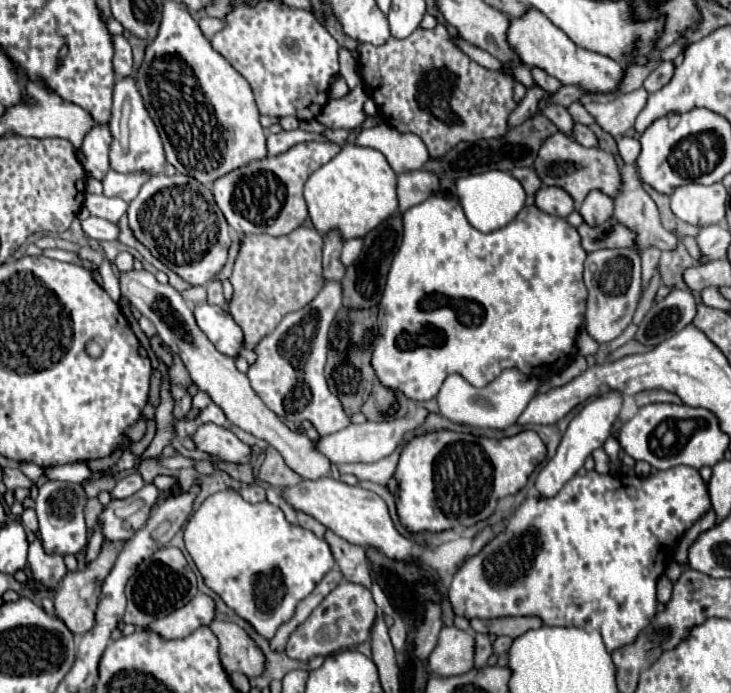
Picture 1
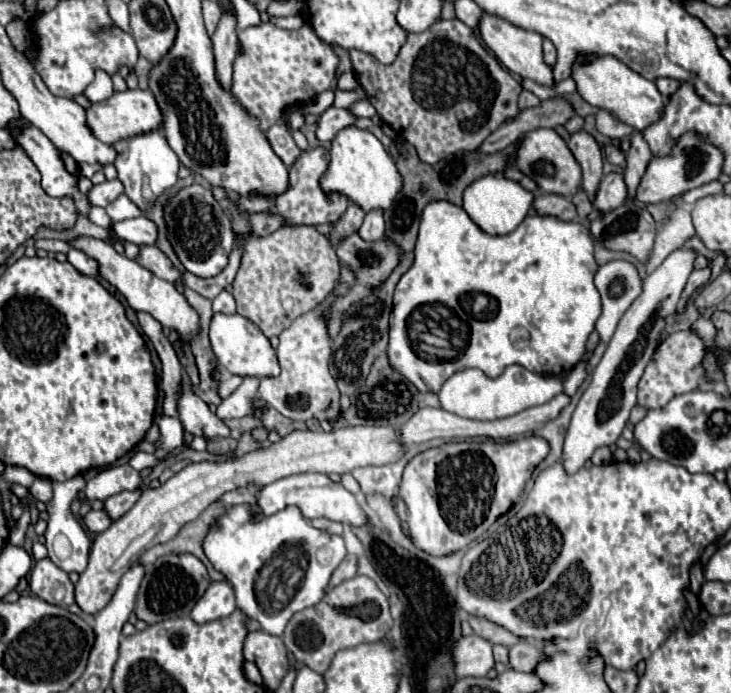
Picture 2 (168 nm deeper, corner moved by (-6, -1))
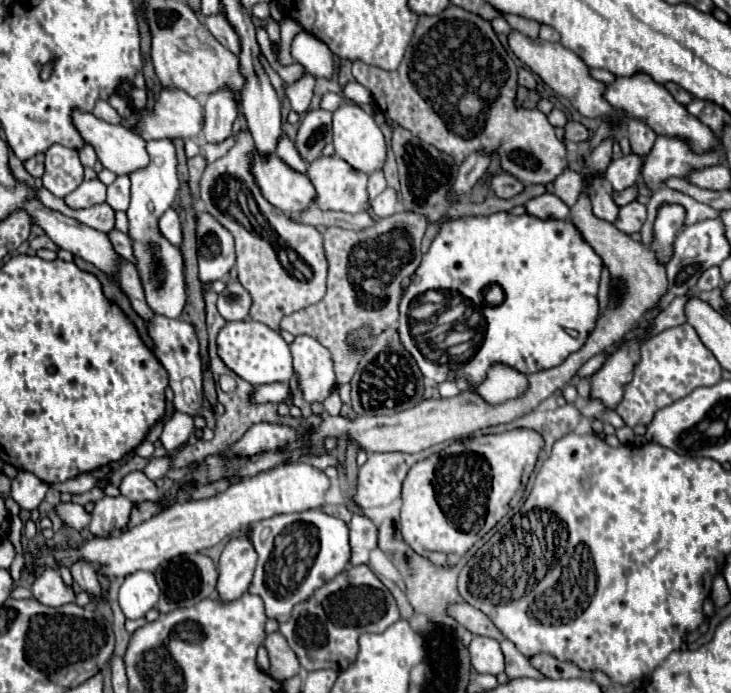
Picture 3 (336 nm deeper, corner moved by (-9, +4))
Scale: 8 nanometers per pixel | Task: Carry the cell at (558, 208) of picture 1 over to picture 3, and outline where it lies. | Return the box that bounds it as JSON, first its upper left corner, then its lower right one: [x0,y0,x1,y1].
[526,192,570,220]

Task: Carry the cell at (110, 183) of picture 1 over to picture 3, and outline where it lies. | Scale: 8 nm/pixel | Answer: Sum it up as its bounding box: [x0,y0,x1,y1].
[64,178,106,208]

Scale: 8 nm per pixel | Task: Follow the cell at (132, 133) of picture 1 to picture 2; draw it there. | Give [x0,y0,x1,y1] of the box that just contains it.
[113,131,179,213]

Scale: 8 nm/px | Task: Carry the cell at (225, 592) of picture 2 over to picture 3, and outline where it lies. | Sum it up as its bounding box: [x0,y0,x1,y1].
[216,530,256,602]

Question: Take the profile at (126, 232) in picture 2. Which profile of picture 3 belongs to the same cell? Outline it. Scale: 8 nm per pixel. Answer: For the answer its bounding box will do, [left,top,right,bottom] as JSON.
[158,208,182,244]

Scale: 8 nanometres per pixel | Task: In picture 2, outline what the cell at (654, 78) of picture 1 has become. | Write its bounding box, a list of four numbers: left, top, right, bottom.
[655,77,679,97]

